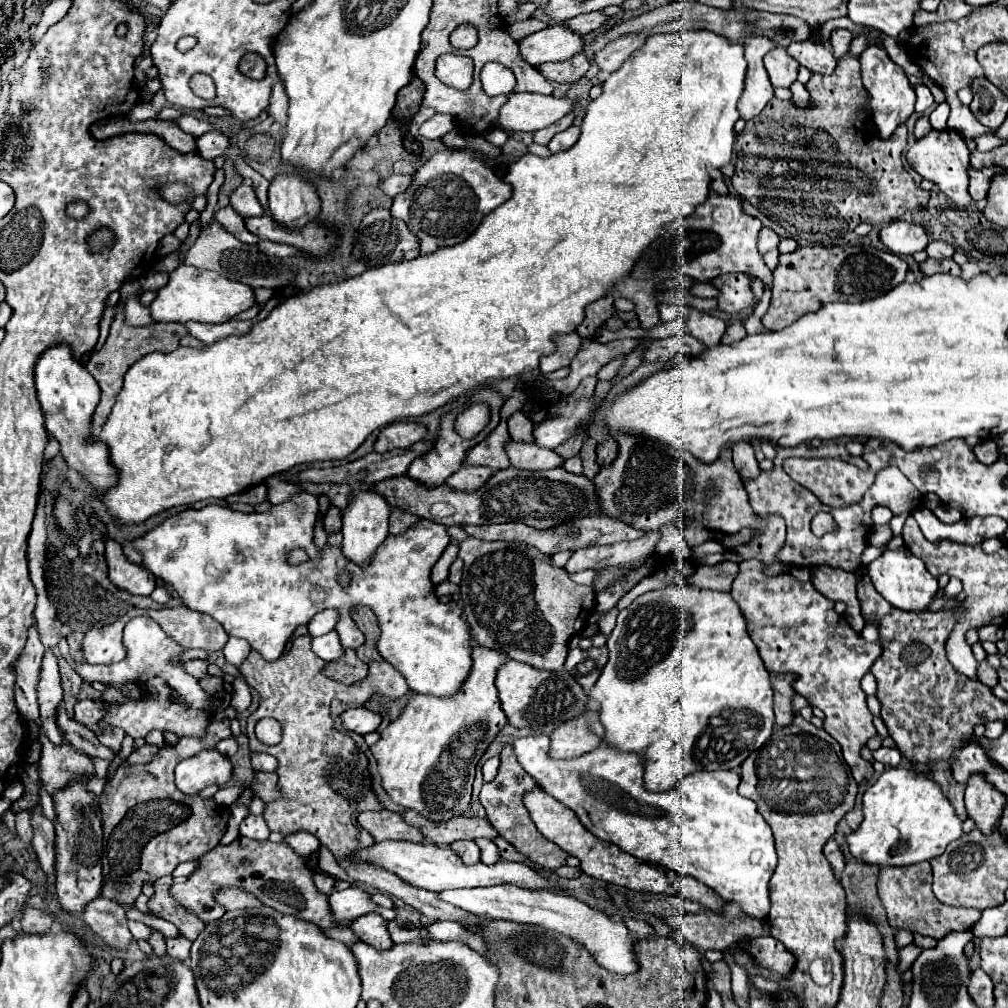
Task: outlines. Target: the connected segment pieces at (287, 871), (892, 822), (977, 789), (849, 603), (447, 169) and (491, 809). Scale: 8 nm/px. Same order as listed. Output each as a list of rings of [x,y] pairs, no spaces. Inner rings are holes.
[[[238,837],[228,845],[216,845],[210,853],[198,859],[198,865],[184,883],[174,883],[170,895],[180,907],[194,913],[200,921],[216,921],[224,915],[224,909],[214,903],[212,891],[214,885],[236,885],[254,893],[268,907],[294,915],[298,919],[316,923],[320,927],[332,927],[332,917],[328,909],[328,897],[318,893],[312,881],[312,871],[306,867],[306,861],[294,853],[286,843],[272,843],[268,839],[254,841],[248,837]]]
[[[894,767],[886,769],[864,793],[862,797],[862,813],[864,819],[858,829],[846,835],[848,849],[854,859],[866,865],[878,867],[908,867],[922,861],[930,861],[944,853],[946,845],[962,835],[962,821],[956,817],[952,805],[942,795],[940,785],[932,781],[928,775],[916,775],[912,769]]]
[[[974,775],[966,785],[964,803],[966,803],[968,817],[980,829],[980,833],[982,835],[994,833],[996,823],[1004,815],[1006,797],[998,789],[994,789],[990,783],[986,783],[982,775]]]
[[[814,567],[812,569],[812,585],[828,599],[832,601],[844,601],[846,603],[846,615],[850,617],[850,625],[854,625],[856,631],[862,631],[864,617],[860,613],[860,603],[856,597],[856,577],[850,571],[834,569],[834,567]]]
[[[444,149],[414,171],[410,187],[394,199],[390,211],[394,219],[402,219],[420,239],[420,251],[432,253],[470,237],[480,221],[510,197],[512,185],[504,183],[496,171],[472,151]]]
[[[504,745],[502,753],[500,753],[498,775],[490,783],[484,783],[484,787],[480,791],[480,803],[486,809],[490,825],[498,831],[500,837],[504,837],[510,845],[514,845],[516,851],[526,855],[532,863],[536,863],[536,865],[540,865],[540,867],[544,867],[548,871],[554,871],[554,869],[566,865],[568,853],[560,851],[560,847],[556,843],[550,843],[548,839],[544,839],[542,833],[536,829],[536,825],[532,823],[530,813],[528,813],[522,797],[526,793],[530,793],[530,789],[536,789],[536,781],[522,769],[522,765],[514,757],[512,749],[514,749],[512,745]]]

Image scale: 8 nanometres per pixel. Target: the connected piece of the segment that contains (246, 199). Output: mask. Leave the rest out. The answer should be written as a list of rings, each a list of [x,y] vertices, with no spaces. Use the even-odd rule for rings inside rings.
[[[242,183],[232,195],[230,195],[230,205],[234,207],[236,213],[240,213],[242,217],[258,217],[264,215],[262,205],[258,203],[258,197],[254,193],[254,189],[246,183]]]

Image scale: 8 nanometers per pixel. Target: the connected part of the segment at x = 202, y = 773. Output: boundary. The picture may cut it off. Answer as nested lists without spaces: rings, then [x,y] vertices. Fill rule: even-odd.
[[[204,749],[198,755],[180,761],[176,767],[176,785],[186,795],[196,795],[204,787],[222,787],[232,779],[234,765],[218,749]]]

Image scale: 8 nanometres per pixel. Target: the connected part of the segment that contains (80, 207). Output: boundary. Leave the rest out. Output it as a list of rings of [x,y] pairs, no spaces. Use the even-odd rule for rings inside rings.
[[[74,201],[66,207],[66,213],[70,213],[70,217],[74,217],[74,219],[82,219],[88,211],[90,211],[90,207],[86,205],[86,201]]]

